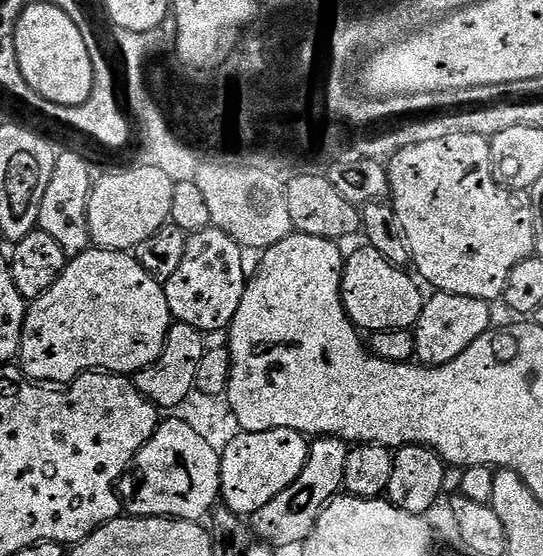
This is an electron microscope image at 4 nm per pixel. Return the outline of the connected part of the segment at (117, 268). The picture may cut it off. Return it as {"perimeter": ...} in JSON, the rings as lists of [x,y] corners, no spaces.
{"perimeter":[[[90,247],[71,258],[62,275],[58,275],[58,283],[27,306],[18,361],[24,376],[56,387],[67,386],[81,373],[93,371],[135,375],[158,359],[173,324],[163,284],[153,279],[131,252]]]}

